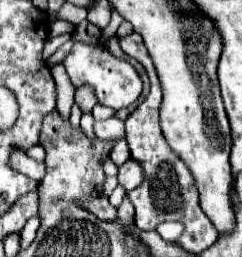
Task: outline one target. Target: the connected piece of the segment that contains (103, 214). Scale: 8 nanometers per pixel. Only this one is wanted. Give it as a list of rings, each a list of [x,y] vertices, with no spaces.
[[[99,195],[91,201],[81,203],[85,209],[89,209],[91,213],[95,213],[101,221],[117,221],[117,209],[109,203],[109,199],[105,195]]]

